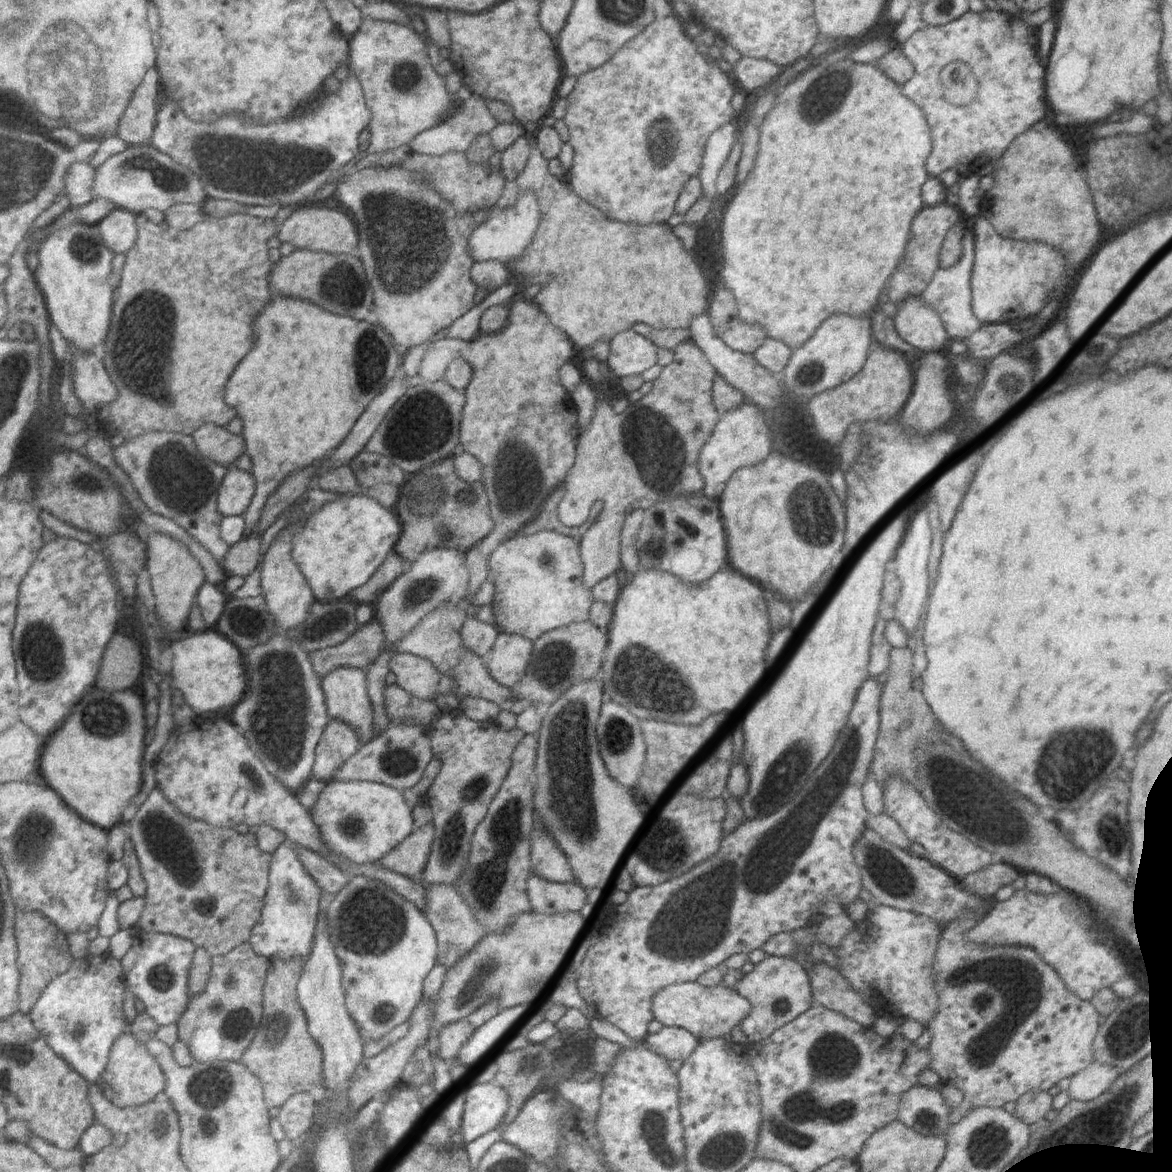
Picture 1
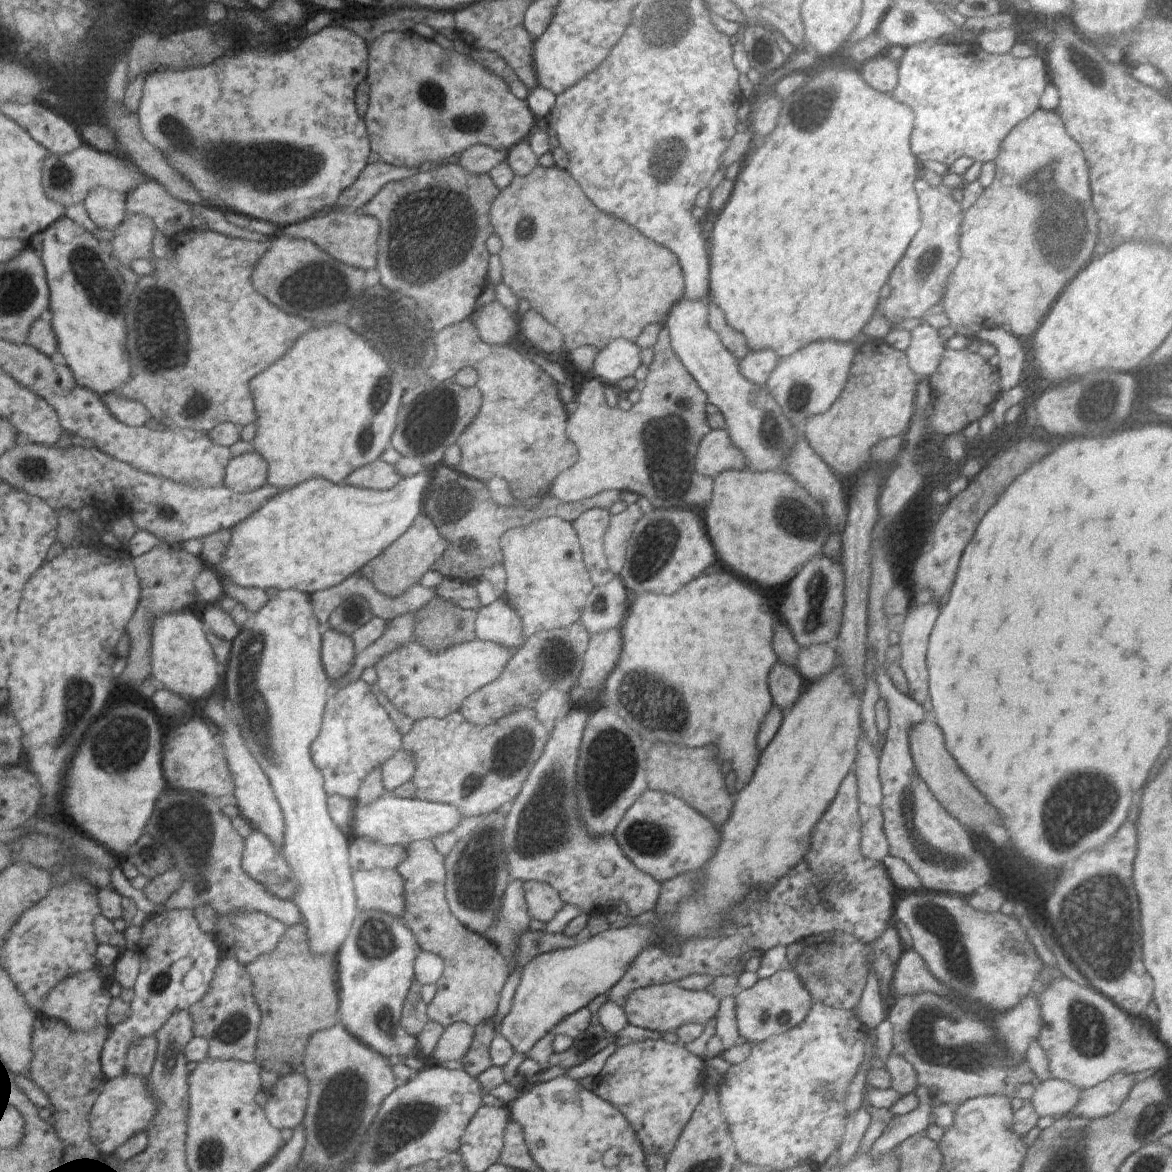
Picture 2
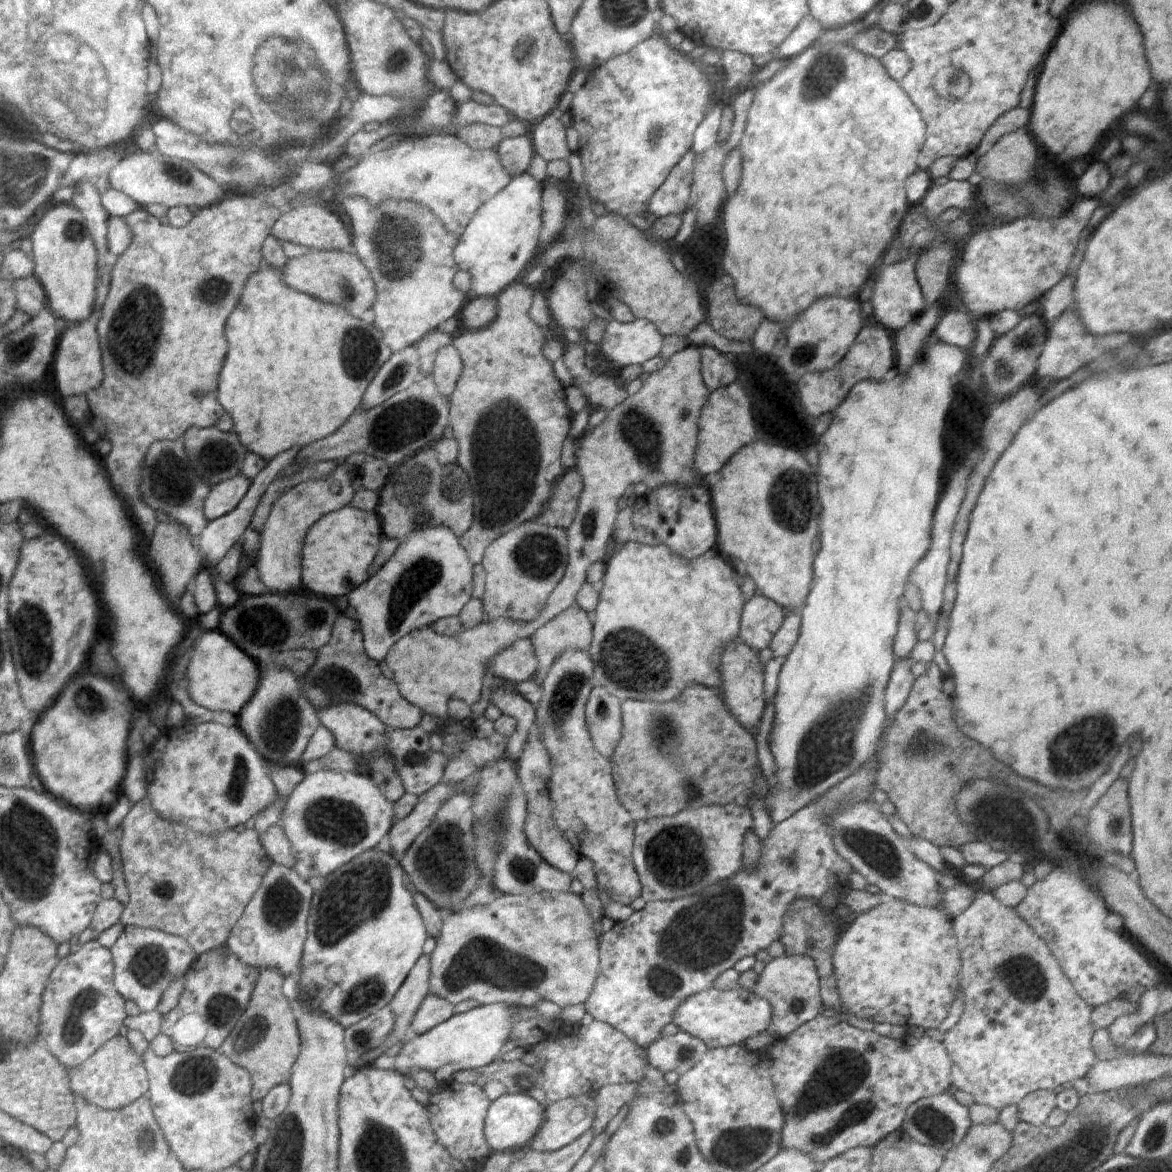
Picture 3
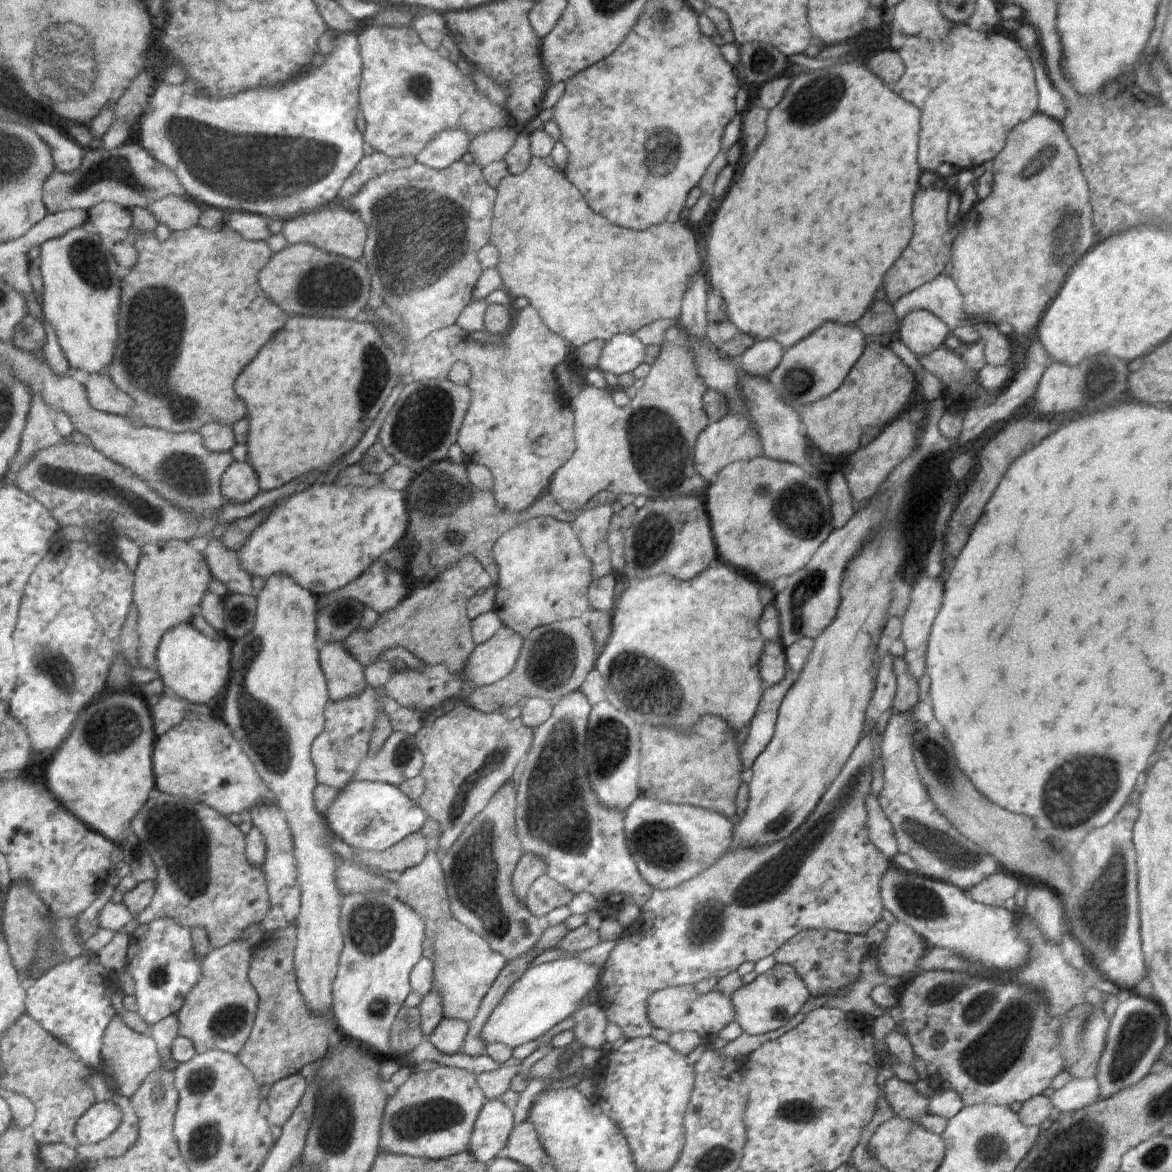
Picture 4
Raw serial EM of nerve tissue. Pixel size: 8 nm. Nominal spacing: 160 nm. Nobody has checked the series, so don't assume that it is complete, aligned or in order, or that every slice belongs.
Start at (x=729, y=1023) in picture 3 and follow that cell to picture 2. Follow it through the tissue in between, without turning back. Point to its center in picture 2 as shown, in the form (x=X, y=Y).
(x=665, y=1008)

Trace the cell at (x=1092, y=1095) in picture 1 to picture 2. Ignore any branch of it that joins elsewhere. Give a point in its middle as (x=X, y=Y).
(x=1051, y=1098)

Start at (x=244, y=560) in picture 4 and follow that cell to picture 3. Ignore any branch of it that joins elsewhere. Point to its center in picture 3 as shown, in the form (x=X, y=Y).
(x=340, y=548)

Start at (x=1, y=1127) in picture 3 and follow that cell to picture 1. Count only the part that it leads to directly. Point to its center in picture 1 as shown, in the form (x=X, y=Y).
(x=58, y=1158)

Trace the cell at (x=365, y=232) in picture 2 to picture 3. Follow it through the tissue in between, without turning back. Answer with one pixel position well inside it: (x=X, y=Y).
(x=311, y=225)

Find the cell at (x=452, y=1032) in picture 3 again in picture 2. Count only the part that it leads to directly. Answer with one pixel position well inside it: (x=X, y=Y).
(x=557, y=984)

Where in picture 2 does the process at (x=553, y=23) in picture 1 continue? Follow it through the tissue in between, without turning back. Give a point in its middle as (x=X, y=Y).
(x=538, y=18)

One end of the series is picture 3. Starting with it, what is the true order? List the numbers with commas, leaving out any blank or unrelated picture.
3, 1, 4, 2

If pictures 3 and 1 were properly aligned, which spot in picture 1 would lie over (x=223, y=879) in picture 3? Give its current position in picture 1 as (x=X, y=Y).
(x=229, y=884)

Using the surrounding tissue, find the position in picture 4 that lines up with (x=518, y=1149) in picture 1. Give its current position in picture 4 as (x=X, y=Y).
(x=530, y=1159)

